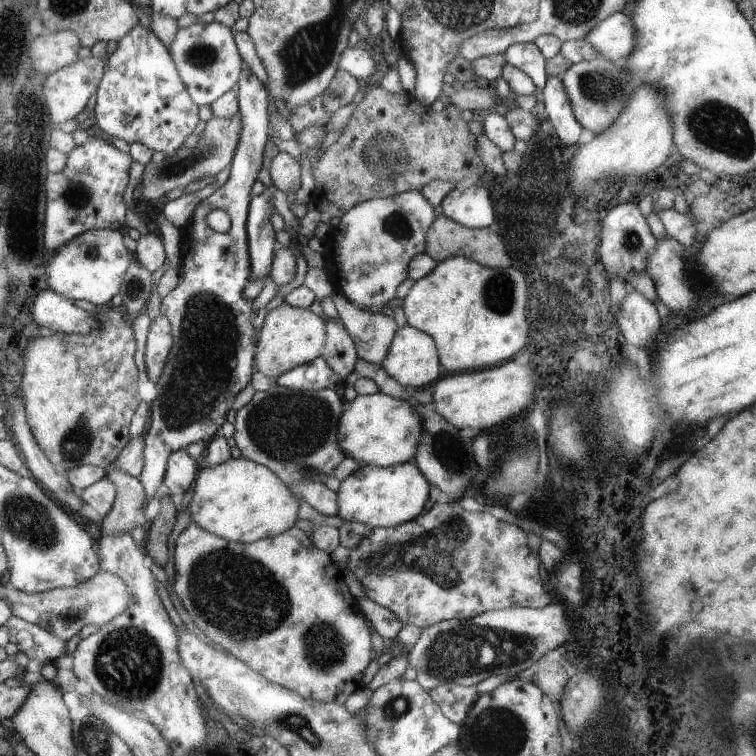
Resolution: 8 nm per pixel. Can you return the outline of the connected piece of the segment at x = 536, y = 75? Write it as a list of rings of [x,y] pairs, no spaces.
[[[533,42],[509,46],[503,53],[508,63],[523,70],[535,82],[539,94],[548,77],[542,51]]]

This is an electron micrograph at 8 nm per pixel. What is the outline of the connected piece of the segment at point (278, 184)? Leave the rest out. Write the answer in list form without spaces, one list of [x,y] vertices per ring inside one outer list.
[[[280,151],[271,160],[269,172],[275,189],[290,194],[300,188],[301,165],[290,154]]]

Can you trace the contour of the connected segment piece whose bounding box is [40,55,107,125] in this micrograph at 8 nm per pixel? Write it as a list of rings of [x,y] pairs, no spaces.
[[[90,55],[47,75],[40,86],[42,86],[42,96],[47,106],[50,123],[59,125],[61,122],[74,118],[86,108],[88,98],[96,92],[98,84],[102,84],[102,74],[105,73],[104,66],[107,66],[107,60]]]

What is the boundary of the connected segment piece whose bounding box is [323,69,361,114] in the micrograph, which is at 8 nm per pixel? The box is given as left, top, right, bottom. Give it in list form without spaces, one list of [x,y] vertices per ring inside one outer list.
[[[339,69],[329,88],[323,93],[323,105],[334,114],[336,110],[353,101],[360,87],[357,78]]]

